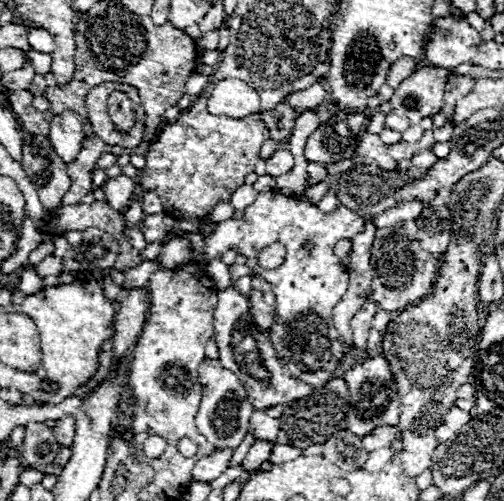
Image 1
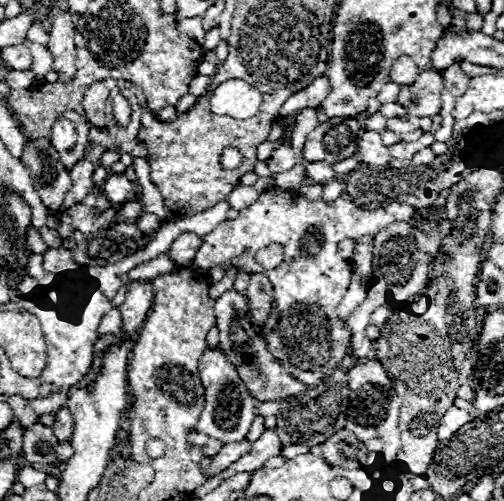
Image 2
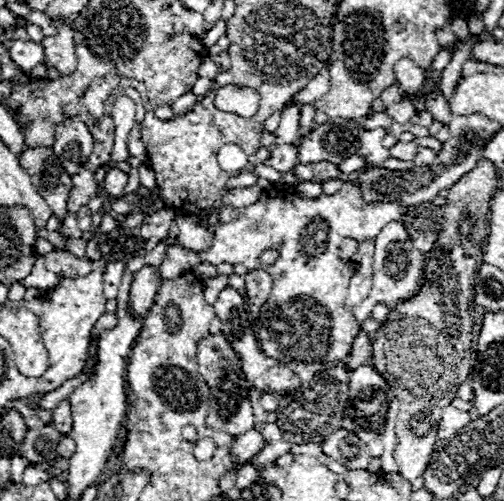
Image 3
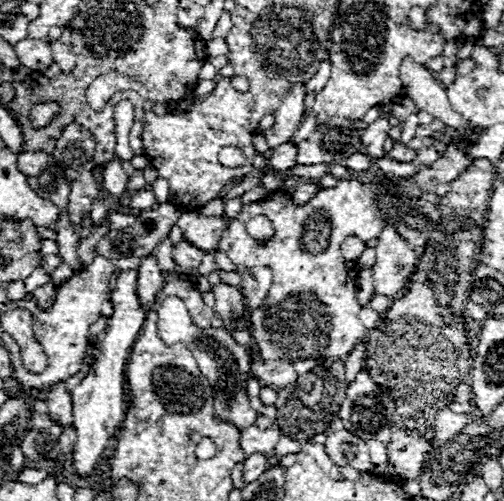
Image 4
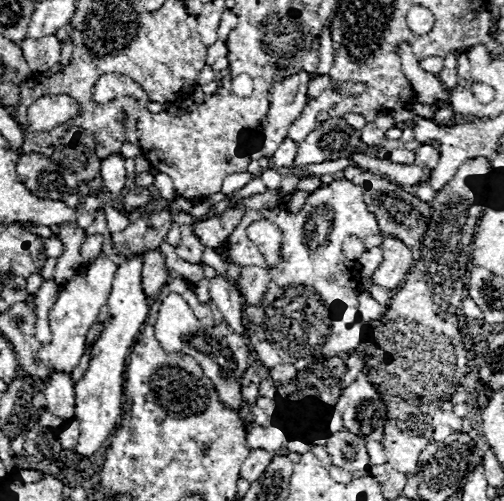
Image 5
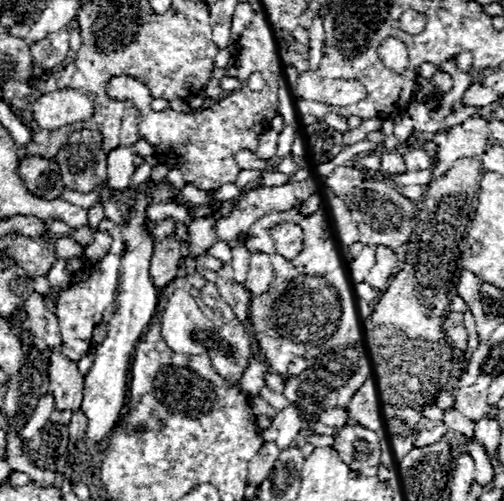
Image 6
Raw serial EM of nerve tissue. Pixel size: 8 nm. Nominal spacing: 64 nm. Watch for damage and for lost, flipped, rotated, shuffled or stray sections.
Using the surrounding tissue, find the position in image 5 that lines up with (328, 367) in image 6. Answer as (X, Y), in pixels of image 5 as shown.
(317, 371)

